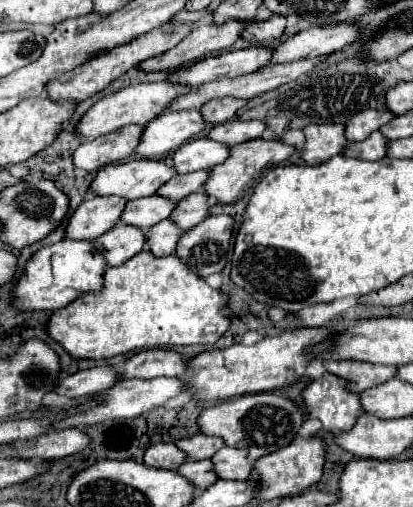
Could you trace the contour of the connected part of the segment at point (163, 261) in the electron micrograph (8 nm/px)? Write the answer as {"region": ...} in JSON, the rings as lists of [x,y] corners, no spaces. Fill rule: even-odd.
{"region":[[[142,251],[124,265],[106,269],[102,293],[86,293],[86,297],[80,297],[74,305],[54,311],[48,321],[48,333],[76,359],[106,359],[148,347],[214,345],[230,327],[230,317],[224,313],[226,307],[228,295],[220,289],[212,289],[202,277],[190,271],[180,257],[154,257],[150,251]]]}

